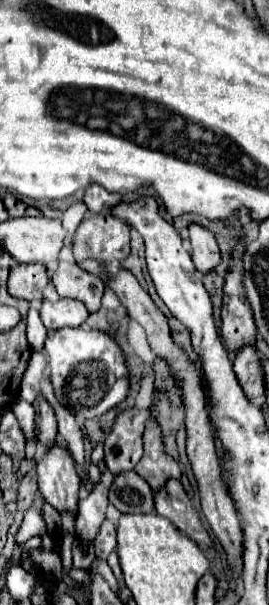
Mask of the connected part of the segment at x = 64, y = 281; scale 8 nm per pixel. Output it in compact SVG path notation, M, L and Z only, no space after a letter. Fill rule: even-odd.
M59 262L59 268L51 280L59 296L81 300L89 312L99 310L101 296L105 290L105 284L101 278L85 272L75 262Z

